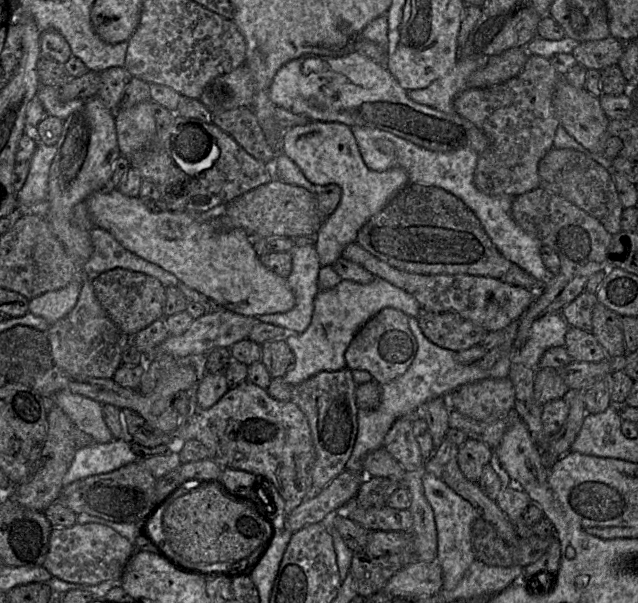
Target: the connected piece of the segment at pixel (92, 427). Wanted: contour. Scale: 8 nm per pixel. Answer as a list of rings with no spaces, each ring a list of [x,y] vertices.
[[[69,391],[55,393],[52,402],[62,409],[78,429],[92,436],[96,442],[108,443],[113,439],[103,418],[101,403]]]

